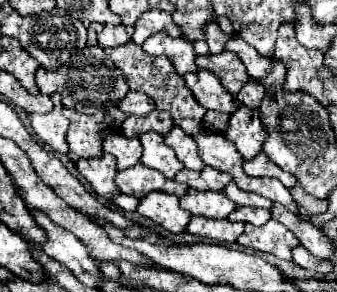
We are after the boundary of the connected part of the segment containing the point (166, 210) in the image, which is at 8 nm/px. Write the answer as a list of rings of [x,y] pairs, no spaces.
[[[149,192],[139,200],[137,212],[141,216],[151,218],[165,230],[179,234],[185,230],[185,226],[191,220],[191,214],[179,206],[179,198],[175,194],[163,194],[163,192]]]

